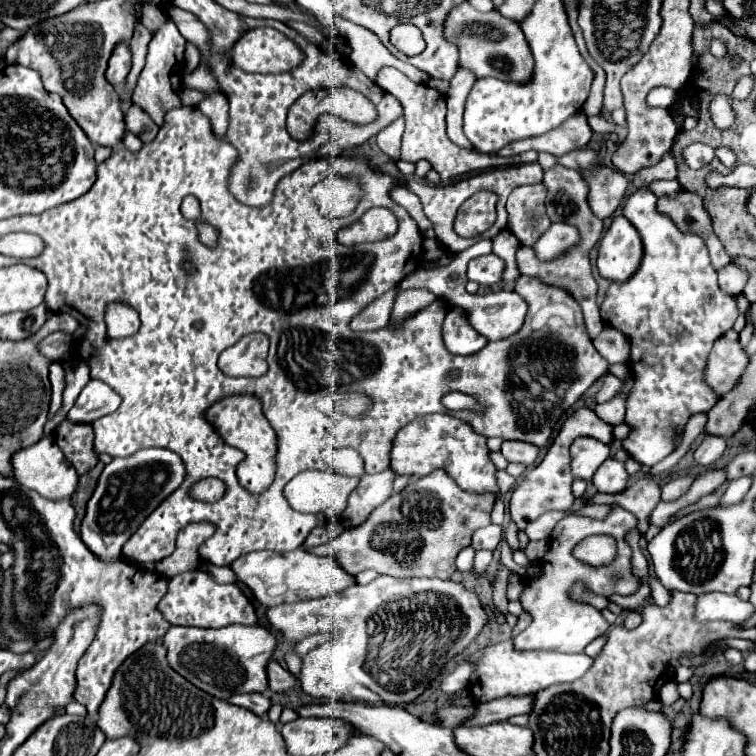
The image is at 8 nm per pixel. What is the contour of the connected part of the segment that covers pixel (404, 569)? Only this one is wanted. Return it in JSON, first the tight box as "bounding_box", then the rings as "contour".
{"bounding_box":[309,471,495,579],"contour":[[[433,471],[427,477],[411,481],[403,489],[403,493],[391,495],[383,505],[373,509],[365,523],[345,528],[343,535],[337,535],[331,543],[325,543],[321,547],[309,547],[309,551],[315,555],[333,555],[349,575],[357,575],[359,571],[365,569],[375,569],[381,575],[391,575],[397,579],[413,577],[451,579],[451,575],[455,573],[457,553],[471,545],[471,535],[477,529],[487,527],[491,523],[489,515],[493,511],[493,503],[495,503],[493,495],[471,495],[463,491],[445,471]]]}

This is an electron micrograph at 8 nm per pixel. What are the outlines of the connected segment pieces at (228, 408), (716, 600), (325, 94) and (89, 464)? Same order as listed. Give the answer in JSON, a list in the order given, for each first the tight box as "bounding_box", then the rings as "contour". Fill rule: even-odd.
[{"bounding_box":[205,395,277,493],"contour":[[[231,395],[227,399],[219,399],[219,403],[213,403],[207,409],[205,417],[227,445],[245,451],[247,459],[241,461],[241,465],[237,467],[239,483],[247,491],[253,491],[253,493],[265,491],[271,485],[273,475],[275,475],[273,455],[275,455],[275,439],[277,437],[259,407],[259,399],[255,399],[255,395]]]},{"bounding_box":[695,593,753,623],"contour":[[[703,593],[697,595],[695,621],[731,621],[741,623],[753,615],[753,605],[741,601],[737,595],[723,593]]]},{"bounding_box":[287,87,375,139],"contour":[[[347,87],[327,89],[327,91],[323,89],[307,91],[307,95],[301,95],[291,105],[291,111],[287,117],[289,135],[293,139],[309,137],[321,113],[333,113],[353,123],[369,123],[375,117],[375,109],[371,107],[369,99]]]},{"bounding_box":[55,421,97,475],"contour":[[[71,421],[59,423],[55,429],[55,441],[65,453],[67,461],[77,469],[79,475],[95,467],[97,455],[93,453],[93,429],[91,425],[77,425]]]}]

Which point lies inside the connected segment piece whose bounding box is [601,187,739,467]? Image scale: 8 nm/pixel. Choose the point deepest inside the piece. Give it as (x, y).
(672, 310)

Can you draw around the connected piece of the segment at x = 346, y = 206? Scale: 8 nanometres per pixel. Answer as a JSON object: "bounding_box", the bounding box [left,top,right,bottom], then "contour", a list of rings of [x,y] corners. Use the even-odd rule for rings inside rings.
{"bounding_box":[311,175,361,219],"contour":[[[331,175],[323,183],[317,183],[311,189],[311,193],[321,215],[331,219],[349,215],[361,197],[361,189],[357,187],[355,181],[349,181],[337,175]]]}

